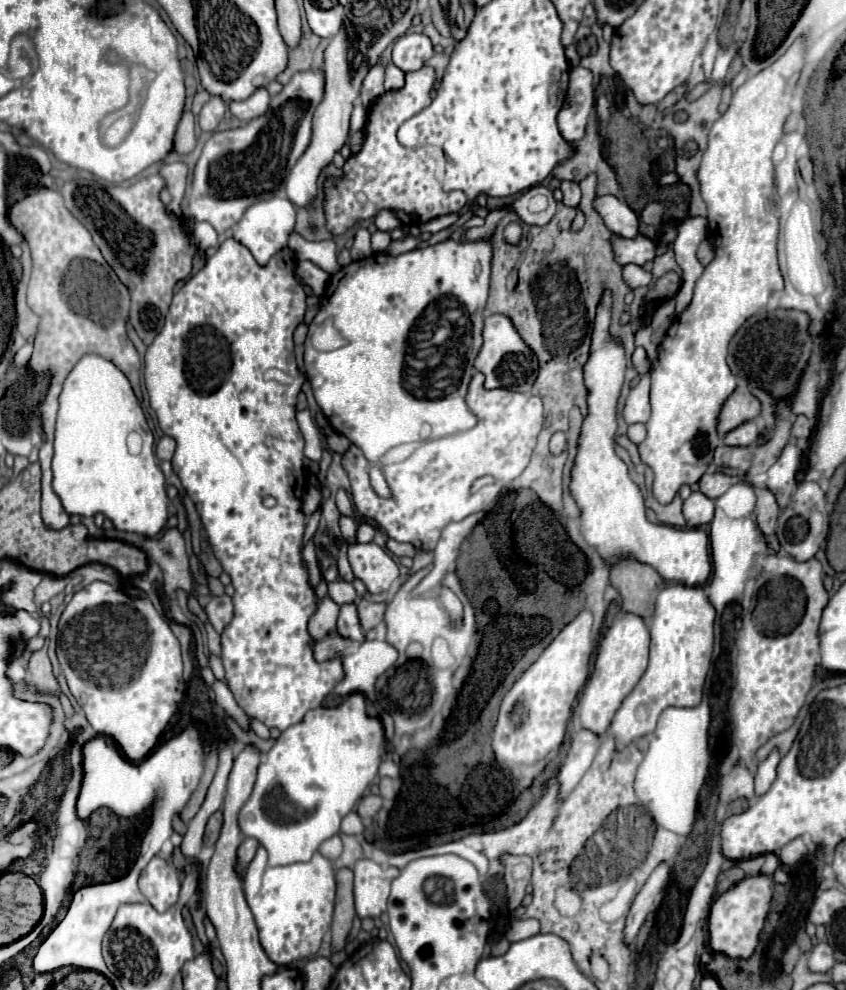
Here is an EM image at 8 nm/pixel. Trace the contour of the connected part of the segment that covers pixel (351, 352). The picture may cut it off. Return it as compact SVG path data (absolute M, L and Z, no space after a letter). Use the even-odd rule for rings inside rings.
M447 239L443 243L437 245L427 245L421 249L413 249L409 253L391 257L385 253L375 253L367 259L361 261L353 261L351 265L343 267L341 271L337 271L335 275L331 275L329 287L327 287L327 295L321 301L321 309L315 315L313 323L309 325L309 335L305 341L305 373L307 379L311 383L313 389L313 397L317 401L317 405L321 407L325 419L329 421L329 425L333 427L333 431L337 431L339 435L345 435L349 439L351 445L359 447L365 455L365 459L369 461L369 479L371 479L371 487L375 489L375 493L379 497L389 497L389 485L383 477L381 471L381 459L383 455L403 443L411 443L411 441L421 441L421 427L429 425L431 433L427 439L441 439L441 437L449 437L461 431L471 429L477 423L477 417L469 411L467 403L465 403L465 395L467 395L467 385L473 377L473 361L481 349L481 329L483 329L483 311L485 311L485 303L487 303L487 291L489 291L489 267L491 267L491 245L489 241L455 241L455 239ZM327 317L333 317L337 331L349 341L349 345L345 345L343 349L335 349L329 353L321 353L317 349L313 349L311 345L311 333L317 329L317 325L321 325Z

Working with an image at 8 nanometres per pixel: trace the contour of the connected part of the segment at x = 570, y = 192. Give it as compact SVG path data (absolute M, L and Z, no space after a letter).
M563 181L561 183L561 191L563 191L563 203L569 207L577 207L579 199L581 199L581 189L577 183L573 181Z

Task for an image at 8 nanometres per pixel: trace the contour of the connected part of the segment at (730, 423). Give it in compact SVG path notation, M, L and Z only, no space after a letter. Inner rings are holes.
M739 387L723 405L721 413L719 413L719 435L723 437L725 433L733 431L735 427L739 427L745 421L755 419L761 413L761 401L751 395L747 389Z

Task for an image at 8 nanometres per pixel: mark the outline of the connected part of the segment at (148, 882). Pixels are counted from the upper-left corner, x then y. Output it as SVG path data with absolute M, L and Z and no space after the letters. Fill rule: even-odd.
M153 857L139 877L141 893L157 911L167 911L167 907L177 903L179 887L177 871L161 857Z

